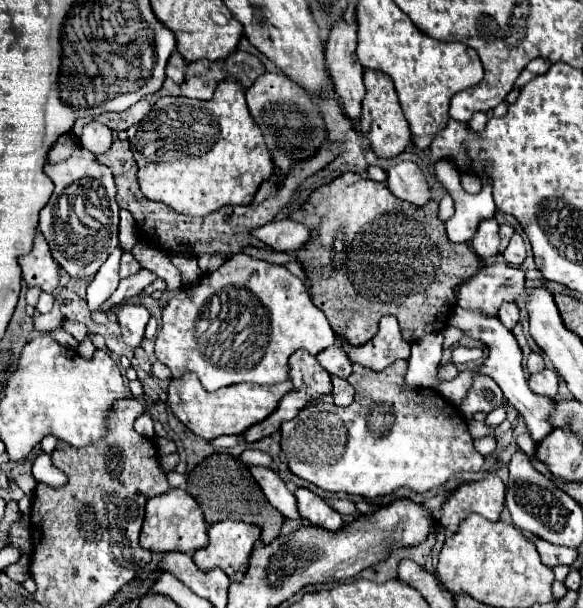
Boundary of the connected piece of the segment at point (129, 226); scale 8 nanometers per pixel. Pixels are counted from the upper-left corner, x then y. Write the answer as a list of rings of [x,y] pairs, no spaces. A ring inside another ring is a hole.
[[[121,211],[121,223],[119,223],[119,245],[123,251],[131,251],[137,243],[137,227],[133,223],[133,215],[129,211]]]

